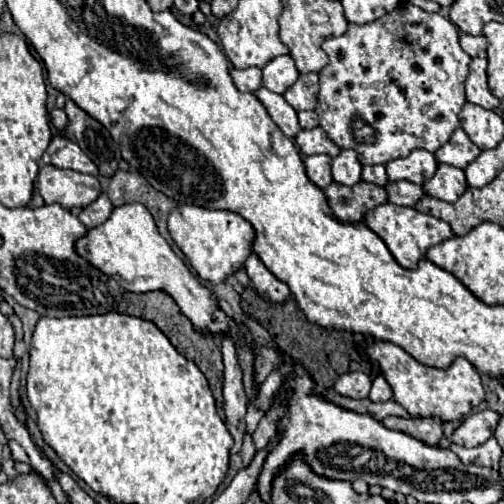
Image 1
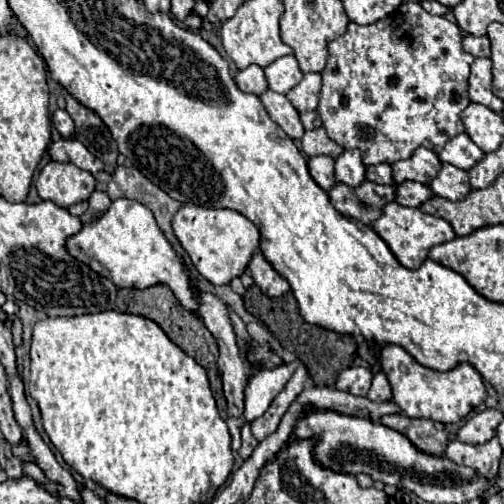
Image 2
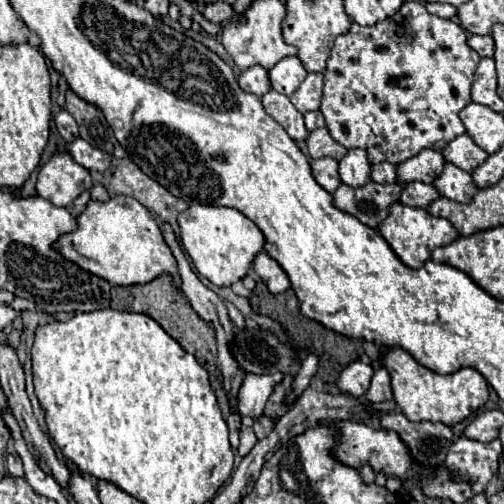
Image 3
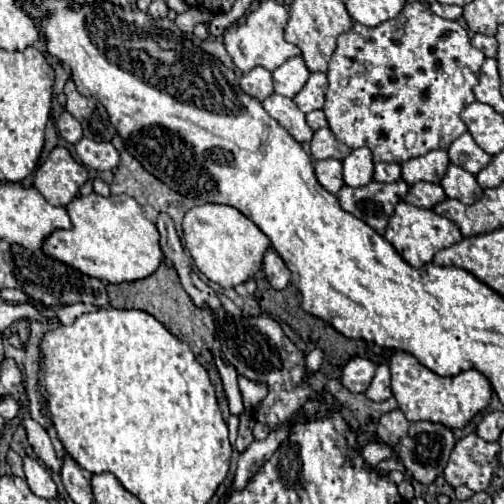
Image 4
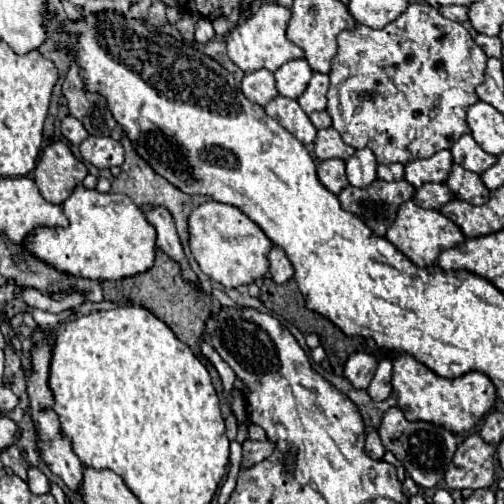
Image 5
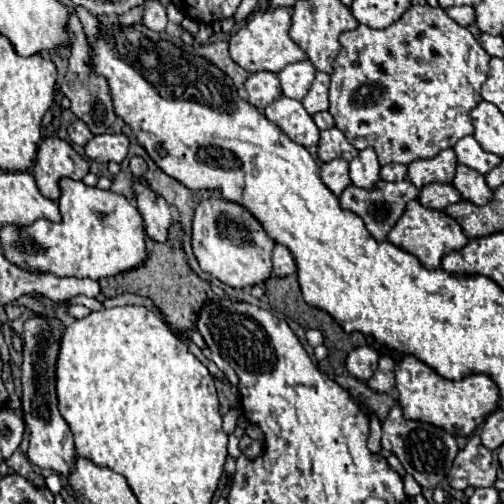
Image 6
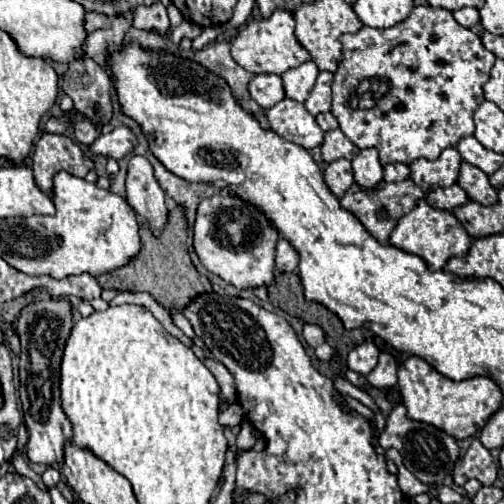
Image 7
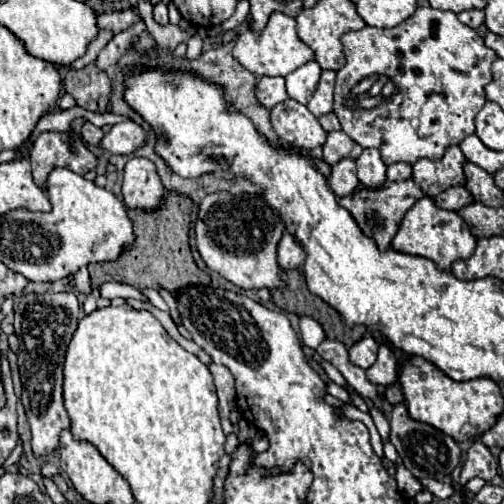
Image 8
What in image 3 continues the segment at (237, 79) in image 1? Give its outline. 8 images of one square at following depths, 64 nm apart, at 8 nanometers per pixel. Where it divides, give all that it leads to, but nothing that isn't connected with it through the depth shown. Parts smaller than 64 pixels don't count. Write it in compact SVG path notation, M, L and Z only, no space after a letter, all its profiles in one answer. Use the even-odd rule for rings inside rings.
M252 66L238 76L238 84L244 92L252 92L256 96L264 96L270 90L268 72L262 66Z

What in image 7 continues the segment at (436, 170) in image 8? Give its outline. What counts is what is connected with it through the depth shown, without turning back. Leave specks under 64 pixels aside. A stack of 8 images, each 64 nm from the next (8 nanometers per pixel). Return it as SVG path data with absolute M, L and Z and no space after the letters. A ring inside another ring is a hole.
M446 148L436 160L420 158L410 164L410 178L422 190L430 190L432 186L452 186L458 178L460 154L456 148Z

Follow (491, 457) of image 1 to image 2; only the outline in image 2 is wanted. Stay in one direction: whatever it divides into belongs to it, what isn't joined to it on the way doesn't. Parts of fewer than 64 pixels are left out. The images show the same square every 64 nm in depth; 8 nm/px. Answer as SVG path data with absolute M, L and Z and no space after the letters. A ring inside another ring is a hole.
M498 438L488 440L486 444L462 444L452 440L446 448L446 456L456 464L470 466L478 474L486 478L494 478L498 474L498 462L502 458L502 448Z

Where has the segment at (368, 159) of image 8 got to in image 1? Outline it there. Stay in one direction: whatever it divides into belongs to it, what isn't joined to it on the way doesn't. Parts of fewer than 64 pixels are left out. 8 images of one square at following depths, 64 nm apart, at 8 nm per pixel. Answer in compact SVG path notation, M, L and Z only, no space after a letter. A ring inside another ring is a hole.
M342 150L332 158L332 178L338 184L354 186L360 182L362 164L358 162L358 154L354 150Z

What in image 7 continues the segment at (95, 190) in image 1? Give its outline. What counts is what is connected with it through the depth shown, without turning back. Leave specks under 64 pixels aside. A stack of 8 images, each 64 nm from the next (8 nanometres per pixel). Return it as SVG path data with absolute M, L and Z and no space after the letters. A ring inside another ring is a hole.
M42 134L34 144L32 170L36 186L48 196L52 194L56 172L64 170L76 178L84 178L92 166L92 160L82 154L80 146L62 134Z

